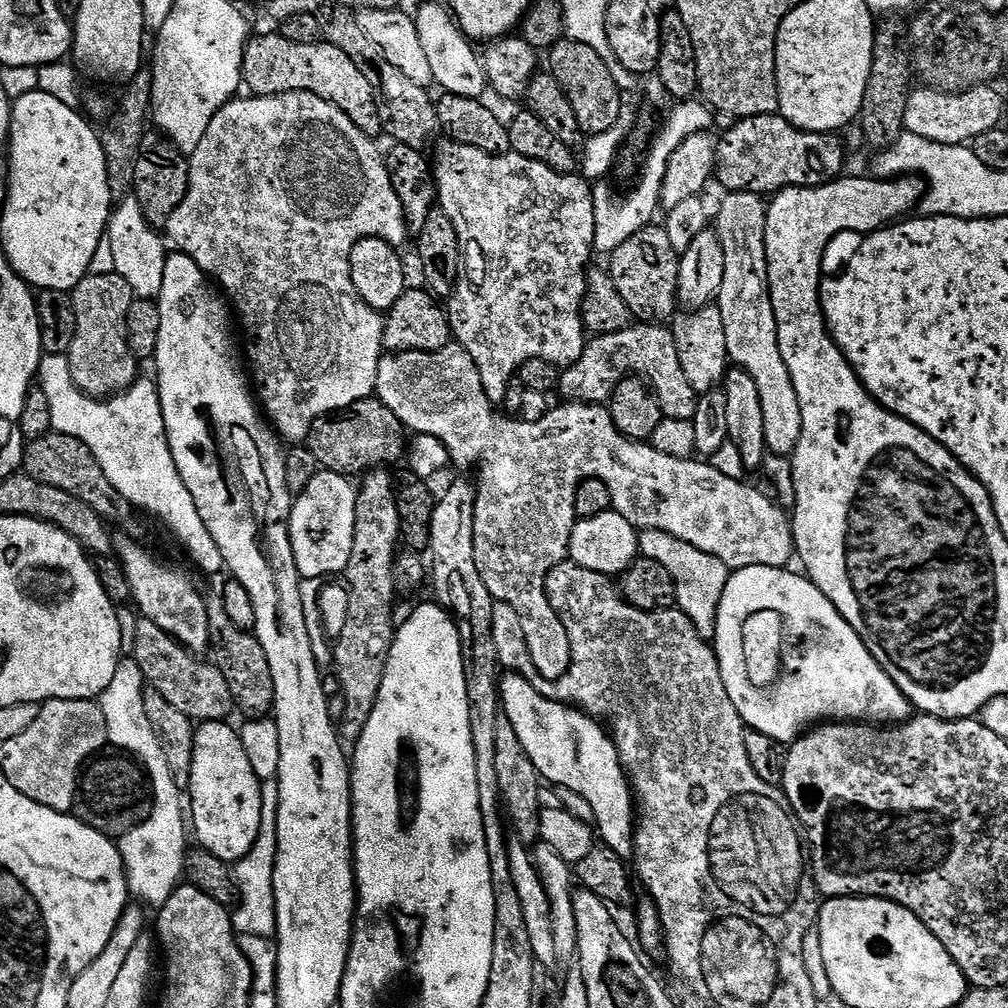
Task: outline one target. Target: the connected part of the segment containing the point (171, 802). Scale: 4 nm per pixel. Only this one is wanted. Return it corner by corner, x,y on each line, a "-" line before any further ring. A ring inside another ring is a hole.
121,659
113,681
98,698
98,703
103,717
106,718
109,743
120,747
117,749
128,753
131,757
137,758
141,767
148,773
149,783
152,785
150,818
146,818
146,822
142,822
134,830
119,837
118,847
122,854
124,873
128,879
129,893
135,899
137,896
141,900
137,900
141,905
158,910
181,883
190,836
186,831
186,808
185,805
184,808
180,805
182,789
174,782
174,776
170,773
170,766
167,765
166,756
162,752
161,742
154,734
150,718
146,715
145,687
145,678
136,660

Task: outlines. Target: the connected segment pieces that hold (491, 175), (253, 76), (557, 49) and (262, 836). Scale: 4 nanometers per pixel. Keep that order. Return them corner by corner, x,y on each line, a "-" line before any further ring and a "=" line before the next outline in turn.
444,138
440,145
437,143
436,160
434,156
434,171
436,173
436,190
438,193
439,211
445,212
454,222
454,230
458,230
460,239
460,255
462,257
462,267
460,269
460,281
446,304
448,321
452,327
452,334
455,343
461,348
467,350
470,358
480,371
482,386
488,392
492,403
500,406
504,403
504,395
508,385
513,383
514,377
519,373
520,367
530,358
542,358
546,362
557,366
567,366
578,362
582,358
584,346
586,343
586,329
584,327
584,296
588,293
588,271
596,239
594,238
594,198
592,197
593,185
585,180
580,174
565,174
550,170
542,162
534,162
530,158
520,156
518,153
511,151
502,156
492,156
486,150
478,150
474,146
459,144
454,139
=
279,34
253,35
244,51
243,83
249,93
257,96
277,96
287,92
313,92
318,98
338,105
350,118
350,122
354,122
354,126
358,126
364,132
376,134
381,131
374,86
370,86
370,82
366,82
366,74
362,74
362,70
358,70
358,66
354,66
354,62
350,62
350,58
346,54
342,54
342,50
338,50
338,46
333,44
327,42
299,44
290,42
285,36
=
565,38
559,40
547,56
547,67
558,86
562,86
566,98
570,98
570,106
574,106
578,126
585,137
597,136
613,128
620,117
622,93
610,70
606,70
606,62
598,58
598,53
590,50
590,46
582,46
582,42
=
276,780
261,783
262,826
254,846
241,860
235,861
234,875
238,903
232,912
232,926
240,936
255,934
257,938
272,940
276,935
276,899
274,898
274,866
276,865
276,815
280,785

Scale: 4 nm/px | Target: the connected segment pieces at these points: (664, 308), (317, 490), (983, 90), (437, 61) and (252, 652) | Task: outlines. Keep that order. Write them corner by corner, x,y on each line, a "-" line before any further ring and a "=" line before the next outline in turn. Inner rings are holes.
649,226
638,230
634,238
626,238
626,242
622,242
622,246
618,246
616,251
611,253
612,281
614,286
618,286
618,294
622,294
622,302
626,302
637,321
664,322
677,311
680,258
681,253
676,252
674,246
670,246
670,237
666,235
663,226
=
321,470
317,472
314,482
310,482
310,486
295,497
288,533
296,569
303,579
323,581
324,576
343,573
347,569
354,546
356,494
357,489
349,477
=
981,86
965,88
962,92
939,92
937,88
917,87
909,94
904,131
918,134
918,138
930,138
930,142
967,145
974,138
978,138
978,134
986,134
986,130
1001,127
1003,120
1000,119
1004,116
1004,100
994,89
995,87
992,86
=
443,3
440,4
424,4
414,12
419,41
430,61
435,87
462,98
479,100
485,95
483,92
487,93
490,88
481,57
472,49
475,48
473,41
460,29
456,17
=
218,594
207,597
206,610
210,626
210,656
228,683
235,709
241,711
245,719
265,719
273,709
274,692
274,680
266,659
266,650
262,650
255,634
234,626
233,620
226,615
226,606
222,606
222,598

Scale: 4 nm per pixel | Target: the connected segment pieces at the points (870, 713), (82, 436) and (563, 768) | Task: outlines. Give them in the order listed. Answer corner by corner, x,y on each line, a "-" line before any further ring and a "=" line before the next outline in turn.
766,566
737,568
729,575
726,590
722,594
722,602
718,606
718,622
714,637
718,666
722,670
722,682
726,686
726,694
730,694
730,702
734,702
745,725
751,731
767,734
779,744
788,746
805,730
811,729
821,722
871,722
876,726
903,724
913,715
914,709
911,702
904,697
902,690
898,690
898,686
888,677
886,670
882,670
882,666
878,666
878,662
870,654
870,650
866,650
860,635
844,621
842,614
838,614
838,610
829,602
826,594
822,594
822,590
818,590
807,575
801,574
799,571
797,571
798,573
792,571
788,568
767,568
=
45,355
40,362
38,373
38,387
44,391
50,401
50,418
52,419
52,431
61,432
62,435
70,435
84,442
90,448
98,465
102,468
106,478
118,494
122,494
130,501
133,508
141,513
149,512
157,516
174,535
180,539
182,547
188,551
193,562
208,576
216,576
225,571
222,550
218,550
218,542
206,530
206,522
202,522
202,514
198,514
198,506
194,506
194,498
190,490
186,490
186,482
182,482
182,474
178,474
178,466
174,466
174,454
170,450
170,442
166,434
166,422
162,414
162,402
160,390
155,379
137,379
125,392
107,398
87,396
74,382
70,374
67,355
=
505,671
501,675
500,702
503,715
510,718
510,726
518,730
518,739
530,754
530,762
540,771
541,777
549,785
556,788
574,790
574,794
582,794
586,802
590,802
590,810
594,810
594,824
603,847
612,848
619,856
628,858
634,852
634,793
624,767
620,764
620,755
616,743
599,720
593,720
585,712
571,704
561,704
558,700
546,698
532,683
518,672

